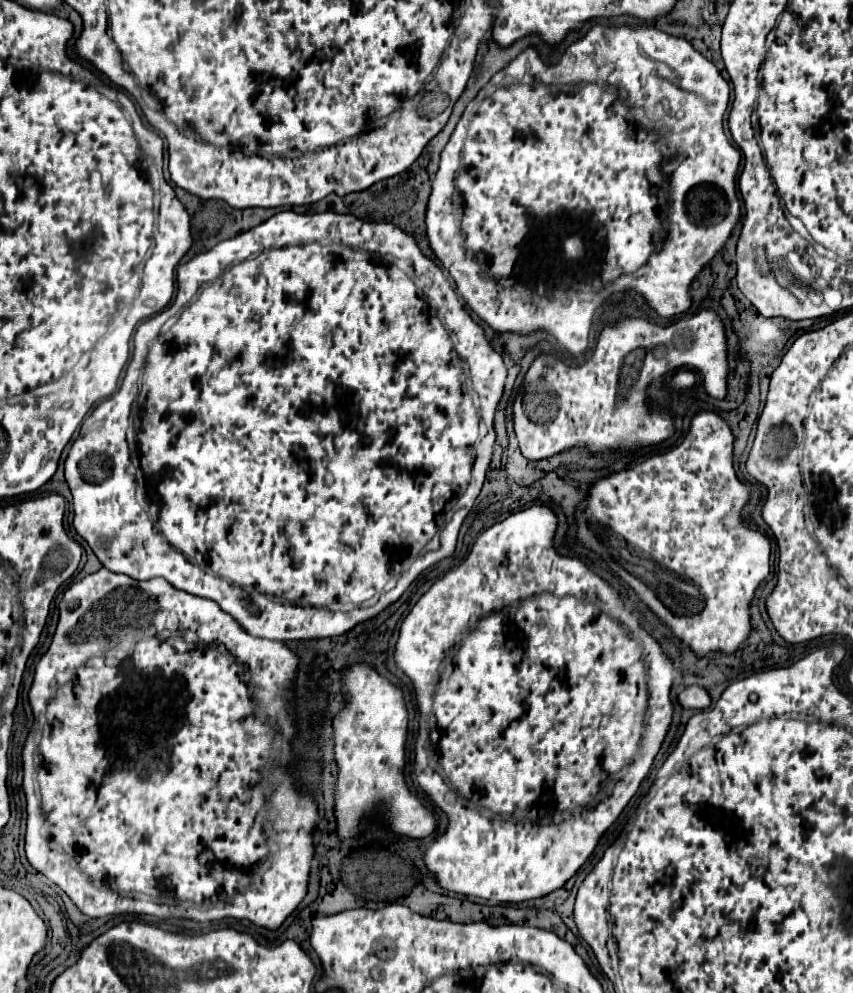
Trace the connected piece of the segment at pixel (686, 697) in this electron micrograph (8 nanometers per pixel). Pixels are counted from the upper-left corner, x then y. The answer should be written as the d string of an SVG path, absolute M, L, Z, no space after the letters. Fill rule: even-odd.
M690 685L686 687L680 695L678 695L678 701L682 707L686 709L706 709L710 707L710 695L704 687L700 685Z

